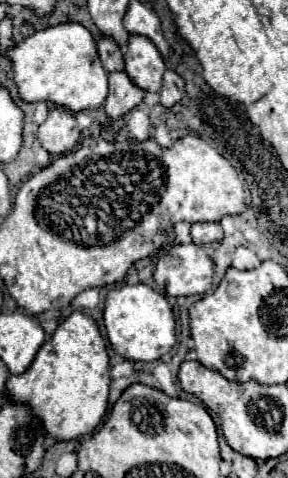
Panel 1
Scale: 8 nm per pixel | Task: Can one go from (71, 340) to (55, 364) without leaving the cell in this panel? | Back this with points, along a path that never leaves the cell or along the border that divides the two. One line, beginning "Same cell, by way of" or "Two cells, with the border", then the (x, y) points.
Same cell, by way of (57, 363)

